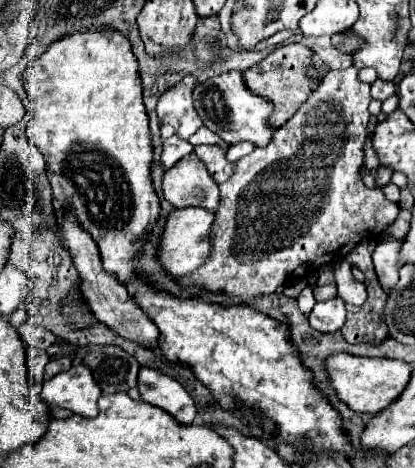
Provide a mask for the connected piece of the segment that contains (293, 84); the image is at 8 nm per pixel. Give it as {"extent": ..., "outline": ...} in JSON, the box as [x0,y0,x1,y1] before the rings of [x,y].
{"extent":[243,43,313,129],"outline":[[[293,43],[293,45],[277,47],[261,63],[243,71],[245,87],[251,93],[257,93],[273,103],[273,115],[267,121],[267,125],[271,125],[273,129],[281,127],[289,117],[293,117],[299,105],[303,105],[303,101],[307,101],[307,97],[311,95],[311,77],[307,77],[307,69],[313,65],[311,59],[313,59],[313,53],[309,51],[309,47],[301,43]]]}

